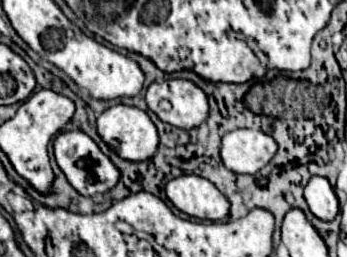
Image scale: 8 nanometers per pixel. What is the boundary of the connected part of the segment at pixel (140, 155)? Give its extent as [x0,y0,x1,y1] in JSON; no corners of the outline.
[98,104,158,162]

